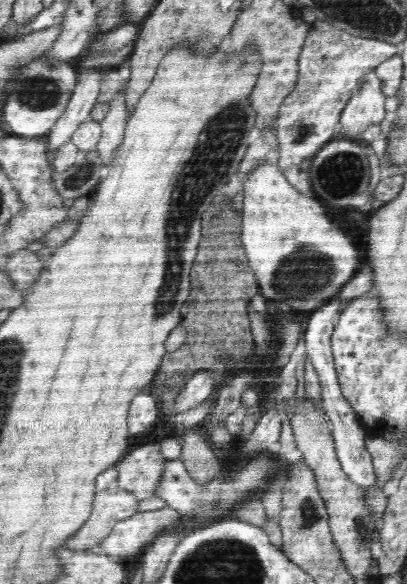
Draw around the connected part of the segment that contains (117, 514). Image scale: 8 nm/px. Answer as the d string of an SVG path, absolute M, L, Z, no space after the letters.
M117 485L105 491L97 491L89 521L77 531L73 539L67 541L67 549L97 550L101 541L113 531L117 521L133 517L139 512L137 505L139 500L131 492L121 490Z

